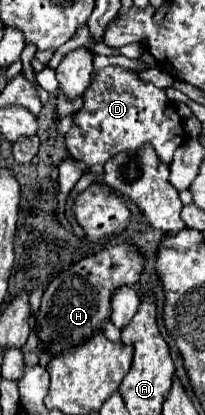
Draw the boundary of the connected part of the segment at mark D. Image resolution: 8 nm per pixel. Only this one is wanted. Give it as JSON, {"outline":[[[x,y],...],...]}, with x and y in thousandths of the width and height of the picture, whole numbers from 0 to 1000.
{"outline":[[[507,164],[468,173],[439,212],[410,227],[410,255],[361,280],[361,299],[322,323],[322,357],[341,376],[420,400],[488,400],[576,376],[585,366],[683,361],[712,347],[741,347],[780,390],[829,395],[849,366],[898,342],[888,284],[810,236],[790,212],[673,193],[663,178],[605,164]]]}

